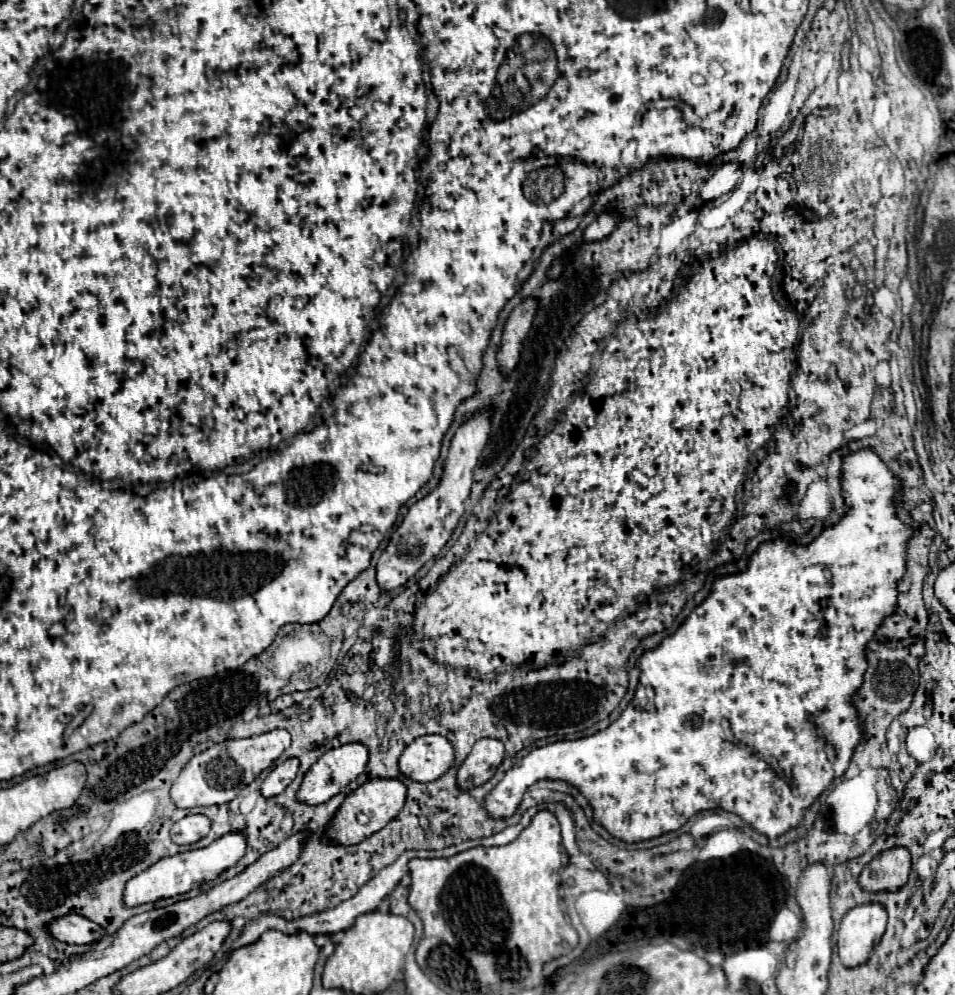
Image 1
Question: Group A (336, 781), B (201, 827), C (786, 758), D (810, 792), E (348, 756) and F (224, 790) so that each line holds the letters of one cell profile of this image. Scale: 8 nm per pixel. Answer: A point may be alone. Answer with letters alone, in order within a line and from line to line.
A E
B
C D
F

